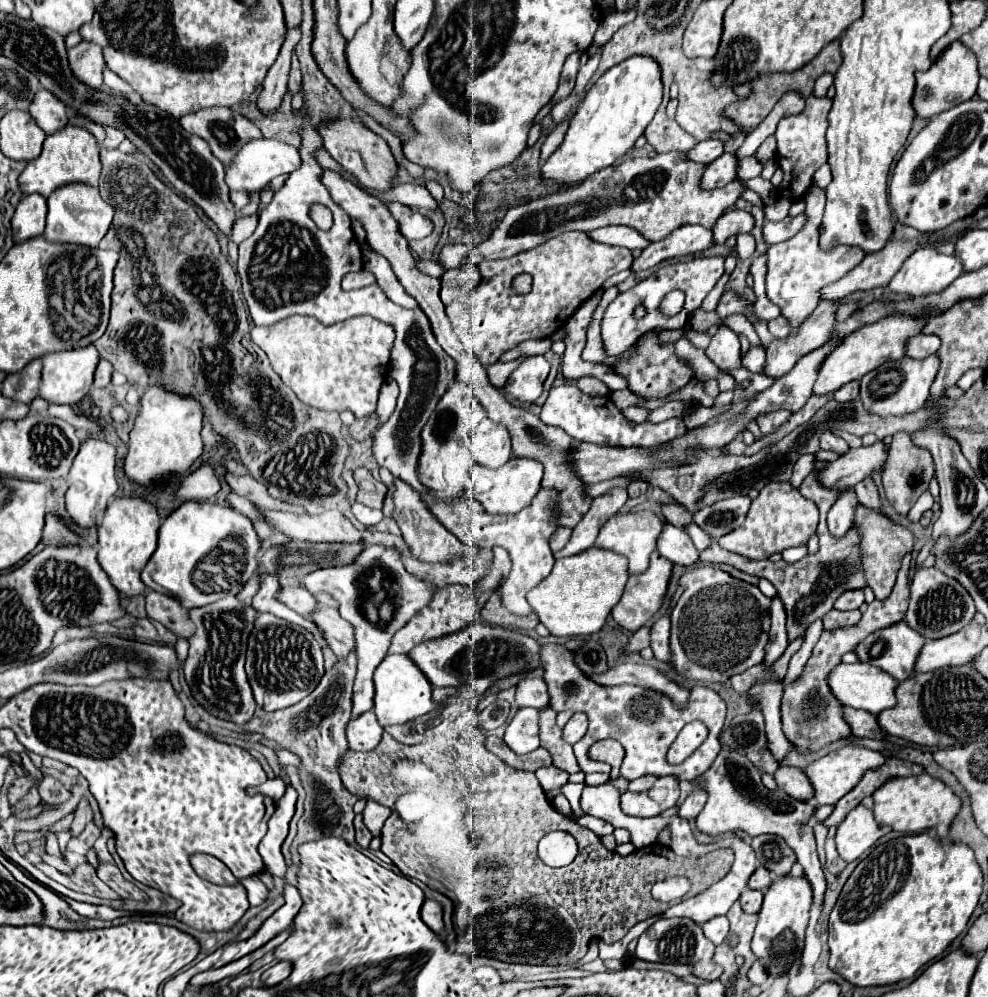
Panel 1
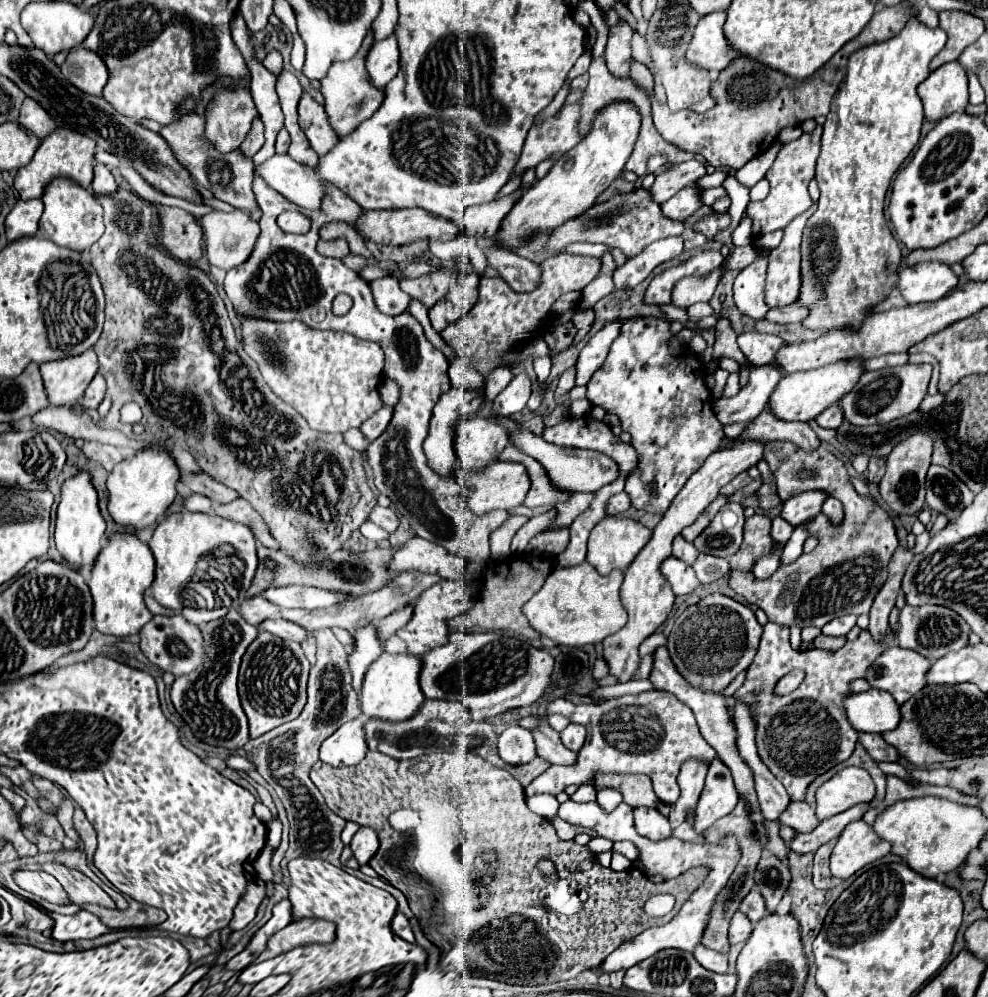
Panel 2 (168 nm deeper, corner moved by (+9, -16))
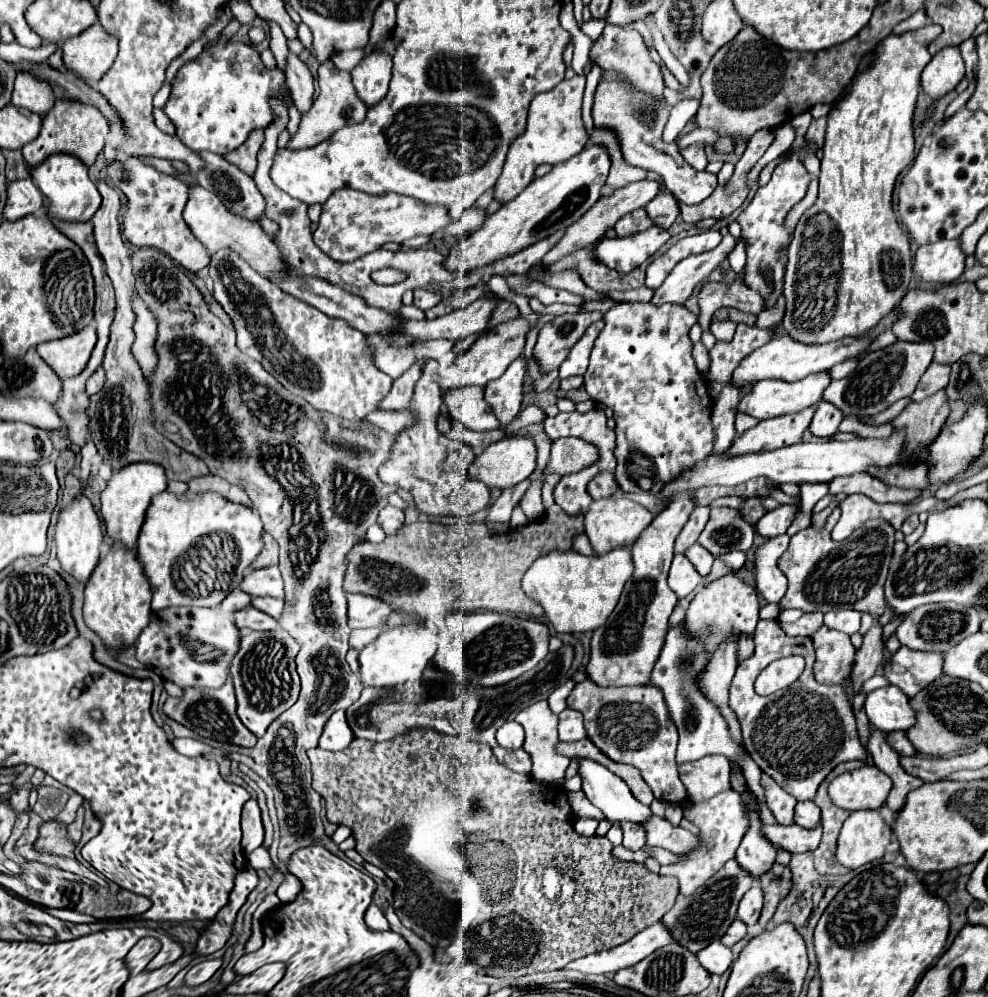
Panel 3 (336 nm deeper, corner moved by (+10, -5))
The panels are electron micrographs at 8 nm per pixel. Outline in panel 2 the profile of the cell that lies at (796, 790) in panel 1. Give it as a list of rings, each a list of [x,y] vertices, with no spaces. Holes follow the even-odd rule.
[[[791,802],[779,822],[791,826],[795,832],[811,832],[819,824],[815,810],[807,802]]]

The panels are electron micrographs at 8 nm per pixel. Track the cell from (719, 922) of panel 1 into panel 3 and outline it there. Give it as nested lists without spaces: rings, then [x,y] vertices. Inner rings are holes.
[[[712,941],[712,945],[704,947],[698,953],[698,961],[704,965],[704,969],[708,969],[710,973],[722,975],[730,965],[732,965],[732,951],[730,947],[726,947],[722,941]]]

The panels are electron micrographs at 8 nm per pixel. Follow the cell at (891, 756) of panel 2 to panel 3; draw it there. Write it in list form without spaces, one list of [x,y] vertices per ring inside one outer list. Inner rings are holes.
[[[904,731],[888,733],[888,745],[892,745],[892,749],[898,751],[900,755],[914,755],[916,753],[916,749],[912,747],[912,743],[906,739]]]

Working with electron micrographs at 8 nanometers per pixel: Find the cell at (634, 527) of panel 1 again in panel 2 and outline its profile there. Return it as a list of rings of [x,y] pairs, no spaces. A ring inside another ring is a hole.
[[[605,516],[589,536],[587,562],[595,566],[599,574],[607,574],[615,568],[625,570],[649,538],[651,530],[641,522]]]

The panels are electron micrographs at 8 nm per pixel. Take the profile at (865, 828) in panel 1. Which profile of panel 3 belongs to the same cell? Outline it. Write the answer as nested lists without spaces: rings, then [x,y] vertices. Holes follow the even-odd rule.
[[[852,811],[844,821],[838,837],[836,861],[846,869],[858,869],[864,863],[882,857],[890,841],[892,829],[882,819],[880,811]]]

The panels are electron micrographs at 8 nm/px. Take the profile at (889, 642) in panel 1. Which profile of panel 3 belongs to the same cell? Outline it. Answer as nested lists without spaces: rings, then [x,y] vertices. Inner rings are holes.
[[[900,647],[882,667],[884,677],[904,691],[908,697],[914,697],[926,685],[942,675],[942,655],[928,651],[914,651]]]

